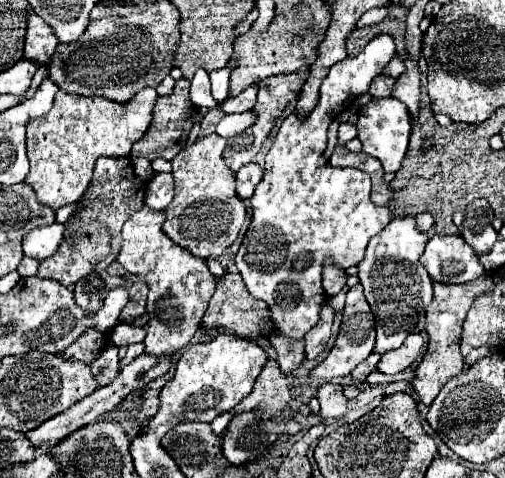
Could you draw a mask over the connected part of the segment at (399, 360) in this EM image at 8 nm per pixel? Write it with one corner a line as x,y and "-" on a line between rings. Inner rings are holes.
410,334
400,348
396,348
392,352
386,352
382,356
382,360
378,362
378,370
382,374
398,374
398,372
404,372
418,358
418,354
422,350
422,344
424,344
424,340
422,340
420,334

